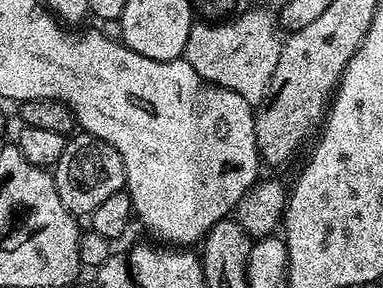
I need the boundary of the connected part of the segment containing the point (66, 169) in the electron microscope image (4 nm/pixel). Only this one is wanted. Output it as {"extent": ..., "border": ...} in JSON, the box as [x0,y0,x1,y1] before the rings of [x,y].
{"extent":[53,134,127,218],"border":[[[75,134],[68,139],[65,150],[61,150],[61,158],[54,166],[53,175],[65,210],[72,212],[76,218],[90,217],[91,212],[97,210],[97,206],[101,206],[101,202],[110,195],[124,191],[127,183],[121,154],[117,154],[109,142],[86,134]]]}

